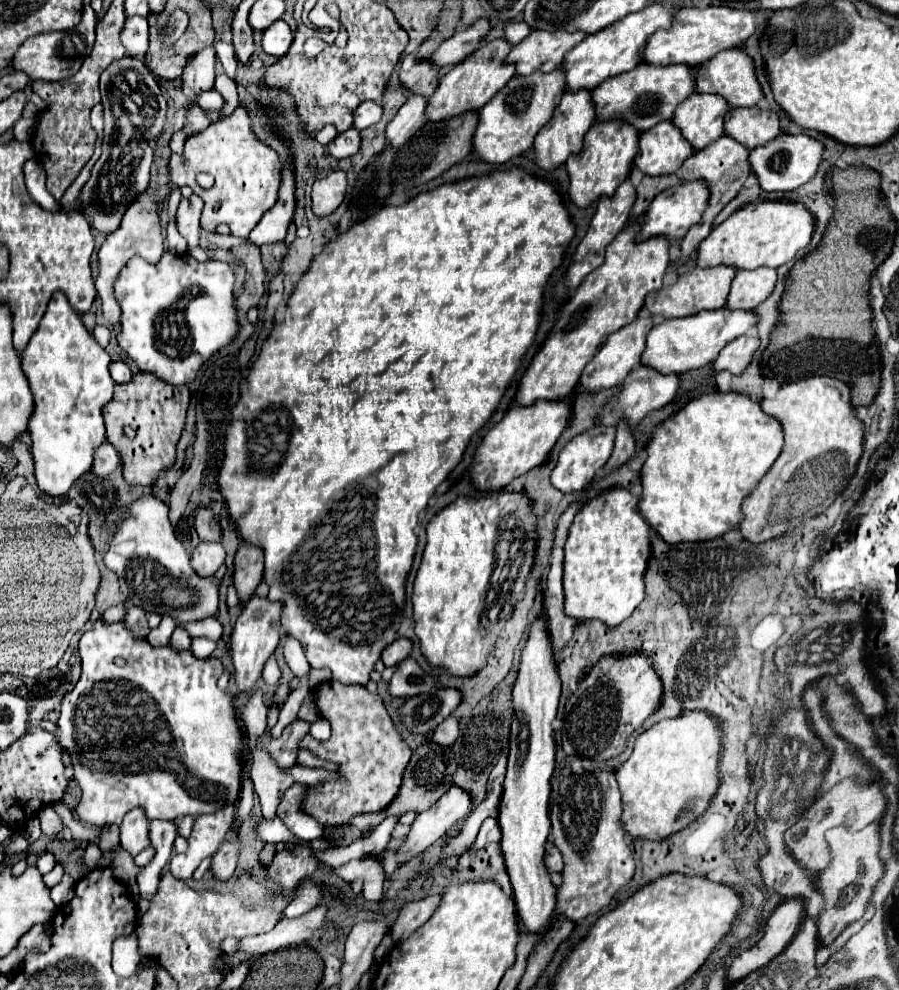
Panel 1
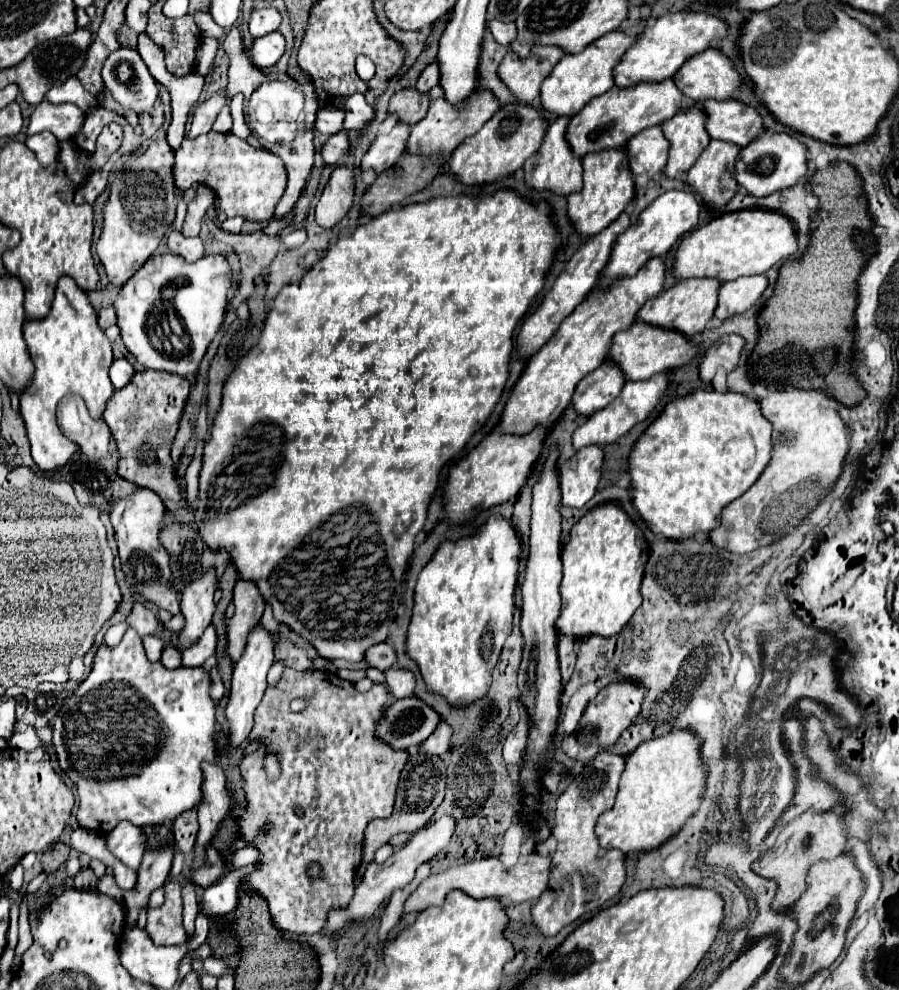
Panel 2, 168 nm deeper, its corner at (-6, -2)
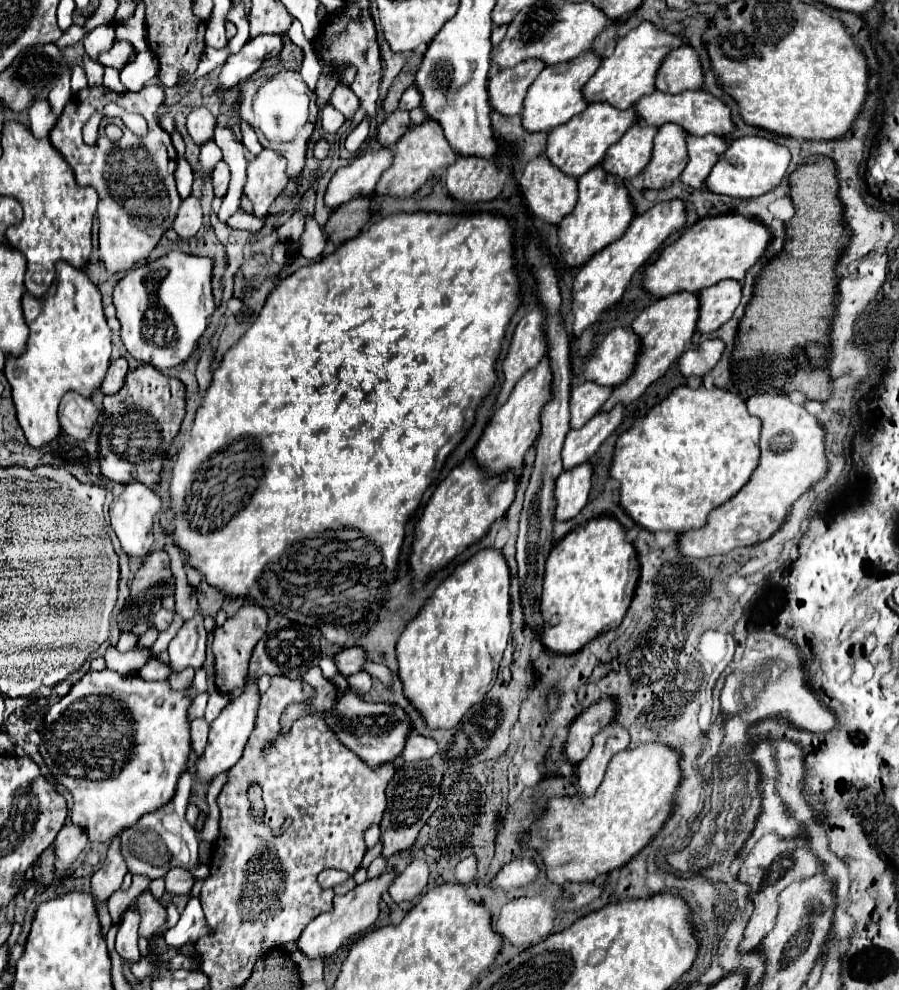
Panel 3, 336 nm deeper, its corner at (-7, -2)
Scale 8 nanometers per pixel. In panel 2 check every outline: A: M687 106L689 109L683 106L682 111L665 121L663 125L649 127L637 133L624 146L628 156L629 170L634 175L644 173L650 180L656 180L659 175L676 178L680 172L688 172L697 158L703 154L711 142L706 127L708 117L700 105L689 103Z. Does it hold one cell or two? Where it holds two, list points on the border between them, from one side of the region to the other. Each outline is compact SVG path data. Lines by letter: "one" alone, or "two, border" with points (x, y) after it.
A: two, border (660, 126), (664, 136), (669, 141), (669, 152), (662, 170), (663, 174)

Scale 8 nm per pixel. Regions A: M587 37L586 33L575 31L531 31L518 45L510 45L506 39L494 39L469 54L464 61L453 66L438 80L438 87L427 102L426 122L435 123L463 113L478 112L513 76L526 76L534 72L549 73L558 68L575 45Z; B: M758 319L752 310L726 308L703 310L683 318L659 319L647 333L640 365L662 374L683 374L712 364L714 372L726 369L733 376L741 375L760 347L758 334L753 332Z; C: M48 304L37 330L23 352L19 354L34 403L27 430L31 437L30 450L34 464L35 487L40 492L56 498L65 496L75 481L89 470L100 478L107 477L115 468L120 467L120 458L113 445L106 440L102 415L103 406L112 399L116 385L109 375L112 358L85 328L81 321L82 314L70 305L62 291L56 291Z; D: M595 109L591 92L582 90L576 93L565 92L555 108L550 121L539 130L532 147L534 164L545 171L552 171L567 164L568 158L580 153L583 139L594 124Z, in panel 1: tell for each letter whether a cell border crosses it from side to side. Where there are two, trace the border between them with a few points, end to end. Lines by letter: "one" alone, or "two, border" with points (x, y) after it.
A: two, border (512, 46), (503, 60), (513, 67), (515, 75)
B: two, border (753, 332), (745, 333), (731, 340), (718, 353), (712, 364)
C: two, border (106, 440), (94, 450), (91, 469)
D: one

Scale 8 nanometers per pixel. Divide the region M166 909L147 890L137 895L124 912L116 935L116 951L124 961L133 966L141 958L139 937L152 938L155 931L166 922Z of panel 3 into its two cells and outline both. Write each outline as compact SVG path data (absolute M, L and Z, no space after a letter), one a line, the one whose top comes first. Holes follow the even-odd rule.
M148 890L137 895L129 908L135 908L140 914L139 937L152 938L155 931L166 922L166 909Z
M129 908L124 912L122 920L119 923L120 928L116 935L116 951L120 954L120 957L124 961L133 966L134 963L138 963L141 958L138 940L139 940L139 925L140 914L135 908Z

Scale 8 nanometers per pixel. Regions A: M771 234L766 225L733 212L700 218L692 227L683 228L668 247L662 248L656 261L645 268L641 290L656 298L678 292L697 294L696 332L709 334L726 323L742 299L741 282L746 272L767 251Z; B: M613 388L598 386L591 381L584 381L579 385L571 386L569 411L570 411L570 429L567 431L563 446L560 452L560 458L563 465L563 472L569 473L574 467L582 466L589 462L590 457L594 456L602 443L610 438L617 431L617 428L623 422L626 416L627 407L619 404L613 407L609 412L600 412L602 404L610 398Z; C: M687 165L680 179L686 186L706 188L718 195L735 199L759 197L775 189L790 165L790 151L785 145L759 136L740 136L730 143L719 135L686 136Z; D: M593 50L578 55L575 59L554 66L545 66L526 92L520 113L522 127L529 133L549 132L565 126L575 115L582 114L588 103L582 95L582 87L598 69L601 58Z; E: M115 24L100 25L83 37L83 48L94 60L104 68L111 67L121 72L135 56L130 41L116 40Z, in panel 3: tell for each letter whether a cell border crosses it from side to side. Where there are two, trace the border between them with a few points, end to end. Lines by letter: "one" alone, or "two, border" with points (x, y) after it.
A: two, border (740, 282), (727, 278), (702, 288), (696, 293)
B: two, border (599, 412), (594, 414), (582, 426), (570, 428)
C: two, border (729, 143), (706, 175), (703, 183), (704, 187)
D: one
E: two, border (115, 39), (110, 48), (101, 51), (97, 55), (97, 59)

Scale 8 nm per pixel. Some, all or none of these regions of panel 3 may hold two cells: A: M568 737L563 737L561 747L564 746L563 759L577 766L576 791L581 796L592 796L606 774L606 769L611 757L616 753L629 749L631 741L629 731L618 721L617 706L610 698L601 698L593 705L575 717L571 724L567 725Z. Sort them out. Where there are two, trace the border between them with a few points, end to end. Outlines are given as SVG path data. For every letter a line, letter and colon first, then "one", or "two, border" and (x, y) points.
A: two, border (617, 719), (612, 719), (592, 738), (590, 750), (577, 765)

